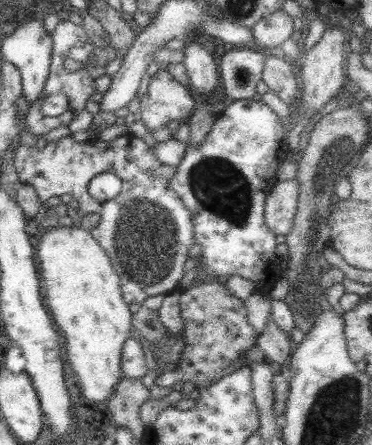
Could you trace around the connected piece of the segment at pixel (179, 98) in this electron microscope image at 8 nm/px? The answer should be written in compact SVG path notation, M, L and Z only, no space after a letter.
M164 66L149 82L147 91L141 95L139 109L147 130L166 127L172 120L186 123L194 107L192 88L178 83Z

